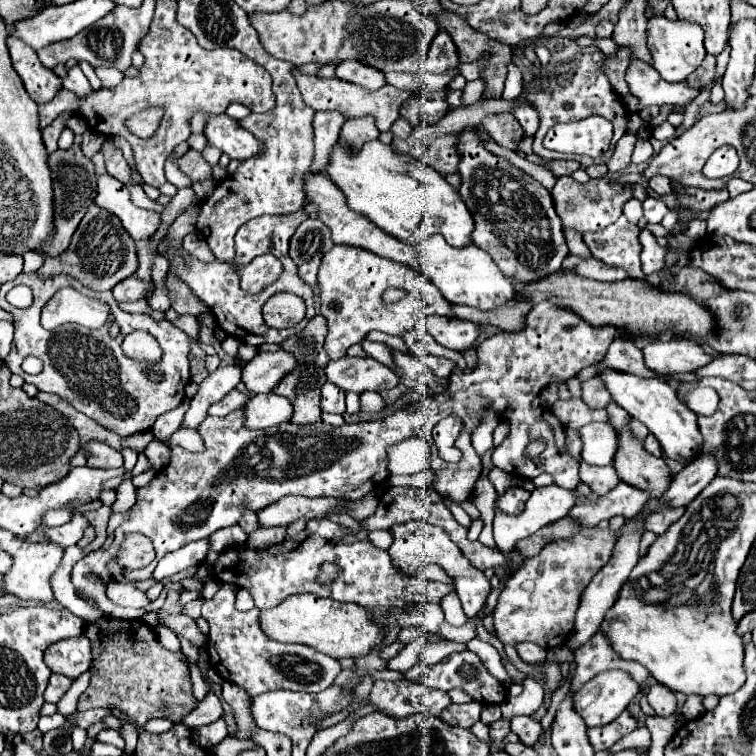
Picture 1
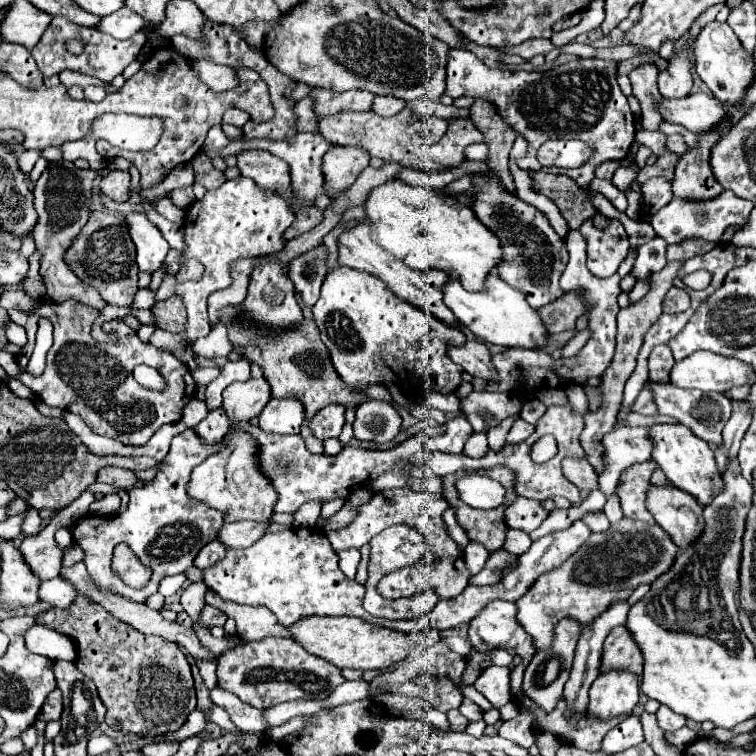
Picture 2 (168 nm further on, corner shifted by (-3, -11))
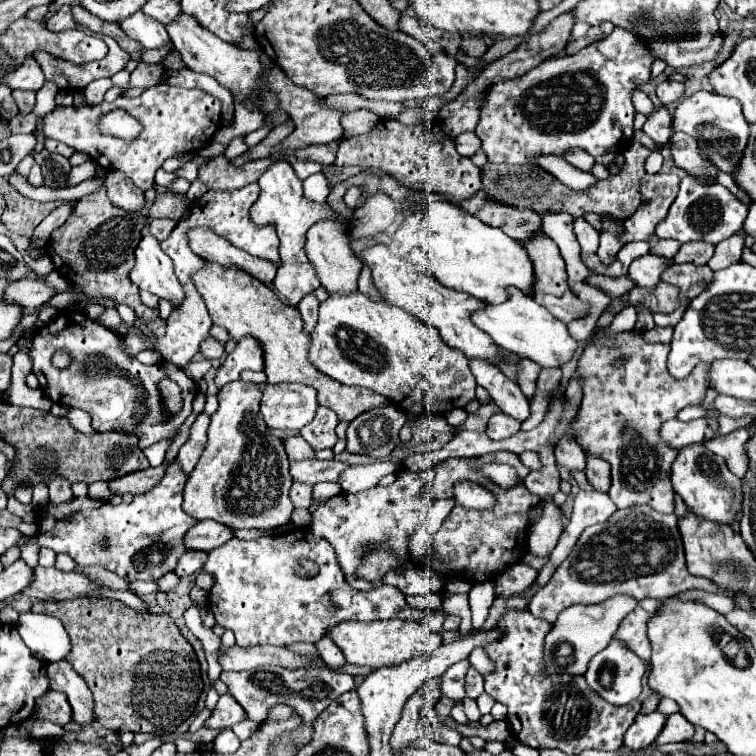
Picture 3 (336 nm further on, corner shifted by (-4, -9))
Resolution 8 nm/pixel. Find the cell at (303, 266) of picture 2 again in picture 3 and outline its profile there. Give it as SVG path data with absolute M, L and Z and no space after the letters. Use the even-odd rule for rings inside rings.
M311 293L305 299L301 299L297 307L301 311L301 317L303 317L303 323L305 323L305 331L313 331L315 323L317 323L317 307L319 307L319 301L317 301L315 293Z

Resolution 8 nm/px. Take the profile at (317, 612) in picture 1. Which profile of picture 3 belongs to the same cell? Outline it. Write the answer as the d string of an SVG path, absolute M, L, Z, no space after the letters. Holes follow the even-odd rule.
M343 621L341 625L335 625L329 629L327 637L335 641L335 645L343 651L347 663L363 665L371 669L379 667L393 667L399 663L405 663L417 655L425 655L435 651L441 645L441 635L433 633L427 625L417 621Z

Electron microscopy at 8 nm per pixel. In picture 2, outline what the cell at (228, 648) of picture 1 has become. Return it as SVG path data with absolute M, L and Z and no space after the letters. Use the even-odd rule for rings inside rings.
M280 637L244 643L232 651L226 651L218 659L218 687L238 695L244 703L256 709L266 709L296 699L326 699L344 681L346 679L340 675L336 665L304 651L300 643Z

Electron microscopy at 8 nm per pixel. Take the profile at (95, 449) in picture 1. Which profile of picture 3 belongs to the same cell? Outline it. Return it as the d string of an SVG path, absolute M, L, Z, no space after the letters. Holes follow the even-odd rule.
M165 465L149 467L149 469L143 469L143 471L137 471L137 473L129 473L125 477L109 481L109 489L115 495L121 495L121 493L133 493L133 495L135 493L145 493L163 477L163 473L165 473Z

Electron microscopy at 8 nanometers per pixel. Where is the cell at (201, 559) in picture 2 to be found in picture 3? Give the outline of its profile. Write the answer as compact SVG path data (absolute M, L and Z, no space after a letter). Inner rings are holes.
M193 549L193 551L187 551L187 553L179 559L175 573L181 575L181 577L199 573L199 569L205 565L205 557L207 557L207 555L209 555L207 551L195 551L195 549Z

